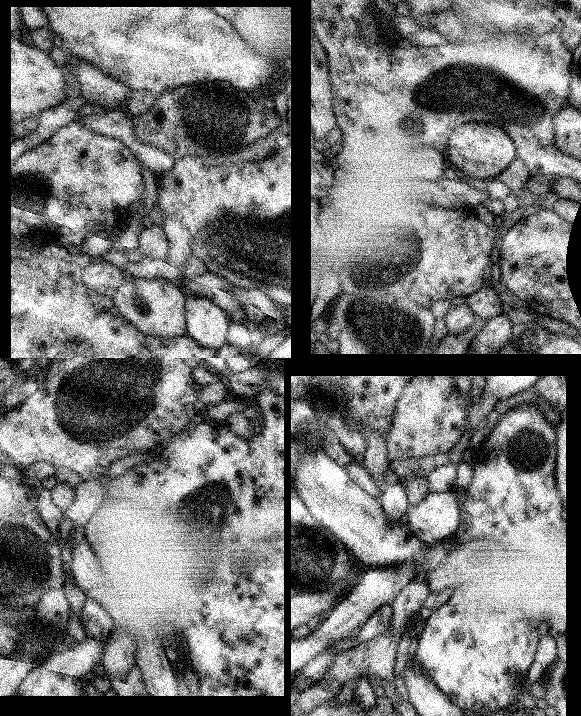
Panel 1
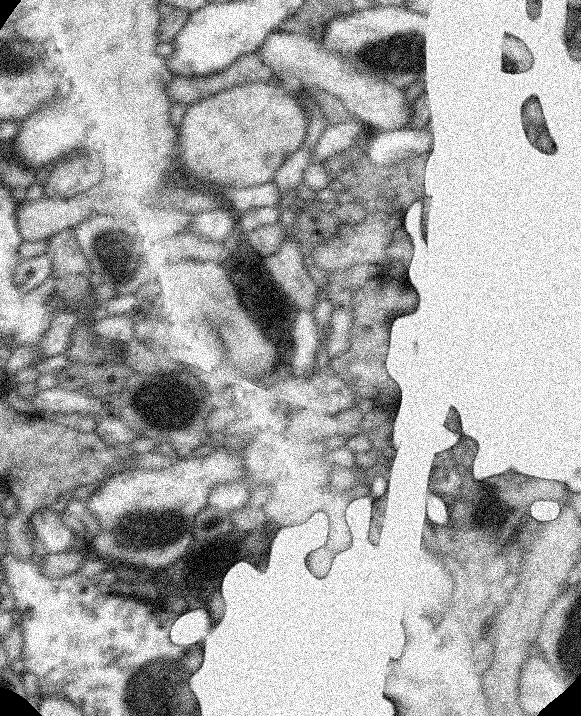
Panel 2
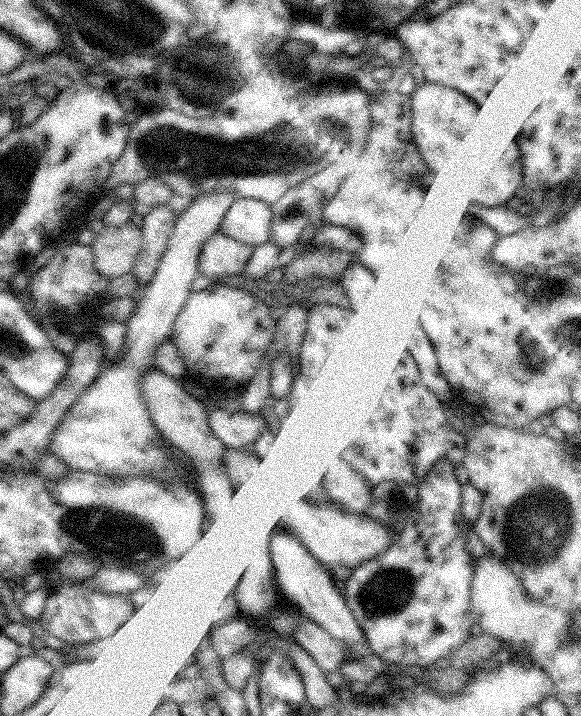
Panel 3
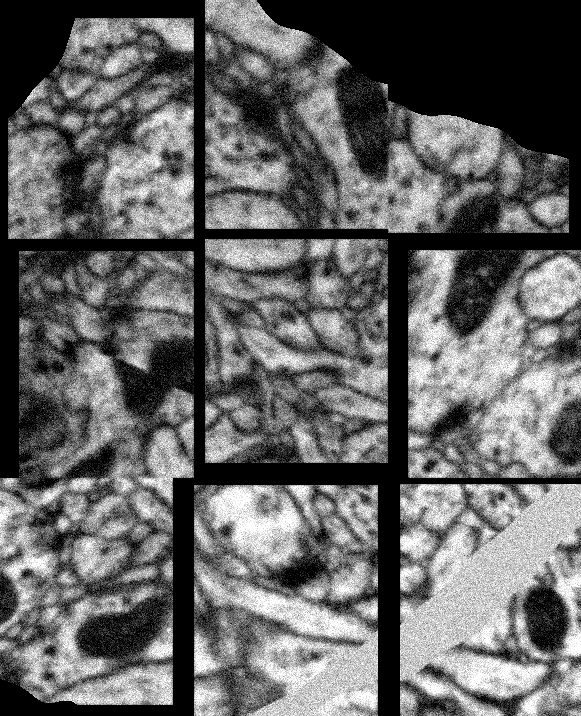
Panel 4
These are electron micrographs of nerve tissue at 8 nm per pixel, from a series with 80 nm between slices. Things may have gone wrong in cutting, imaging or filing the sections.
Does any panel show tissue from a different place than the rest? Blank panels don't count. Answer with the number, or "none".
2

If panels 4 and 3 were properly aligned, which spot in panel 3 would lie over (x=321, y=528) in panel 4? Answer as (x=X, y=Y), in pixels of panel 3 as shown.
(x=268, y=375)

